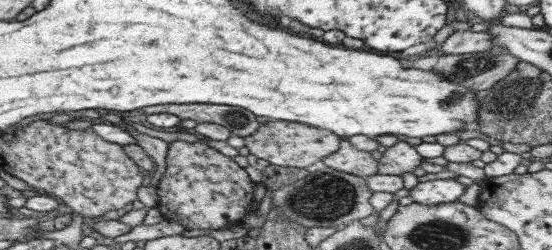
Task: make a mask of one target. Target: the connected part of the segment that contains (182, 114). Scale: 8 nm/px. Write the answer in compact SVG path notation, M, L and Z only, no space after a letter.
M159 104L147 106L146 115L158 113L173 114L180 120L195 120L197 123L220 124L232 132L232 136L251 136L257 132L261 122L257 116L245 108L239 106L223 106L223 104Z

